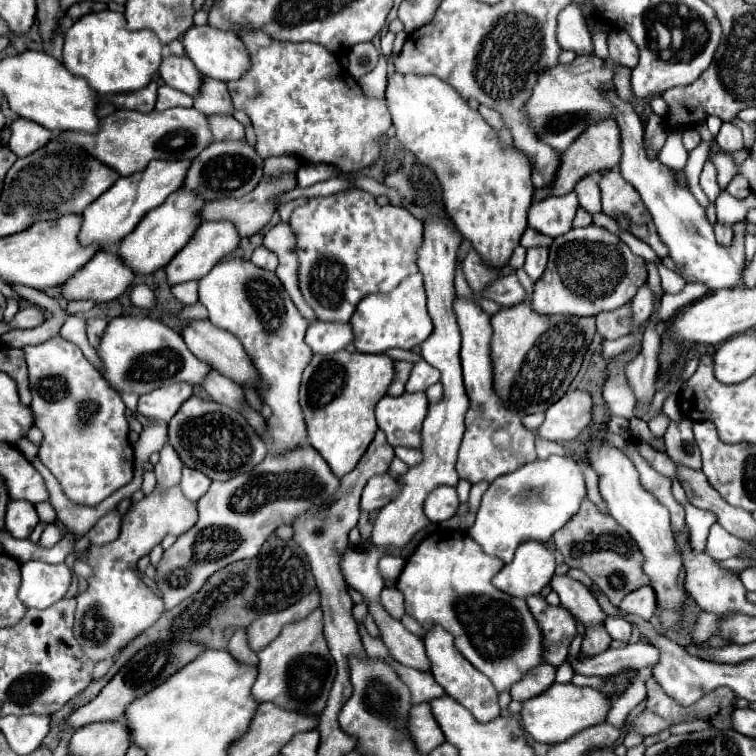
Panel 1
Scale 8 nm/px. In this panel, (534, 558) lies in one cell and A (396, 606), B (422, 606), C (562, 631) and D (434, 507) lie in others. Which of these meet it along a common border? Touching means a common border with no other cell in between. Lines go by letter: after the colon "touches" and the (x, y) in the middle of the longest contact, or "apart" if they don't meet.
A: apart
B: touches (500, 589)
C: touches (532, 595)
D: apart

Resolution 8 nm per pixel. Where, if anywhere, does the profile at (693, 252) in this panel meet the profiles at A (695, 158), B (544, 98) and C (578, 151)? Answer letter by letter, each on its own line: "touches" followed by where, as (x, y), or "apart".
A: touches (694, 196)
B: touches (605, 98)
C: touches (619, 139)

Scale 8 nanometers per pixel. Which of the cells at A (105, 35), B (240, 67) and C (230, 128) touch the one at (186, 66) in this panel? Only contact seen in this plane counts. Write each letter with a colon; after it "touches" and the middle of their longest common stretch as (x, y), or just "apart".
A: touches (160, 63)
B: touches (194, 64)
C: apart

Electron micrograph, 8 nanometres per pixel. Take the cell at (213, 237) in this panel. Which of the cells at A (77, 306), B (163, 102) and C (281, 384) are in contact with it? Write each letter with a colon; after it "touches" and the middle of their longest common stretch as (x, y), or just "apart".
A: apart
B: apart
C: touches (214, 265)

